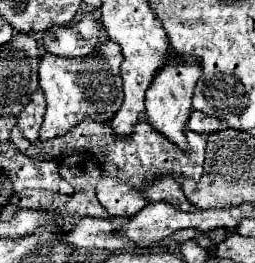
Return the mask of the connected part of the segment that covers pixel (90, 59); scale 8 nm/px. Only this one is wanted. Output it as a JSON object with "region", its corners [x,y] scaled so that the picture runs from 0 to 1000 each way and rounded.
{"region":[[[431,152],[408,160],[408,183],[392,190],[392,205],[345,205],[329,221],[235,221],[235,213],[204,213],[204,205],[173,205],[157,221],[157,335],[173,342],[188,403],[180,403],[180,433],[173,433],[173,471],[157,487],[157,532],[204,532],[220,517],[251,517],[337,449],[353,449],[369,464],[439,456],[486,380],[478,297],[471,297],[478,228],[486,228],[486,213],[478,213],[471,175]]]}

